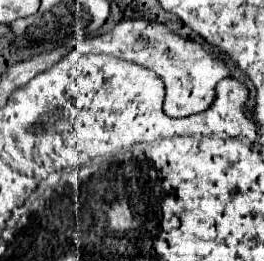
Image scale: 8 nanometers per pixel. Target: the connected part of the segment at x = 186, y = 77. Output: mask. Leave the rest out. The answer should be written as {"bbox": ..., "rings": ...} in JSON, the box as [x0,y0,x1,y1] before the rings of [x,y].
{"bbox":[91,19,229,117],"rings":[[[131,19],[115,25],[113,31],[105,35],[91,37],[91,53],[115,55],[123,61],[137,63],[149,71],[155,71],[165,83],[165,103],[163,111],[167,117],[189,117],[205,111],[215,99],[215,85],[229,75],[225,63],[211,53],[207,53],[199,43],[187,41],[161,23]]]}

